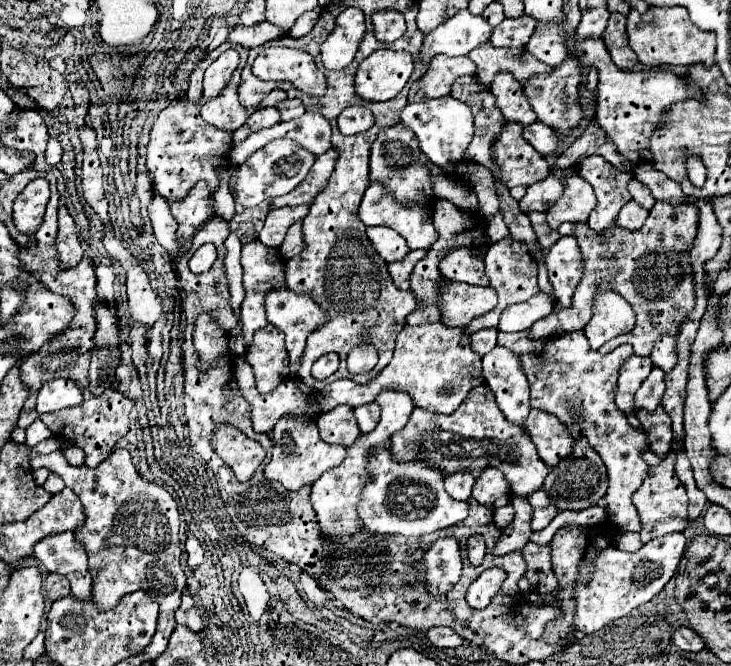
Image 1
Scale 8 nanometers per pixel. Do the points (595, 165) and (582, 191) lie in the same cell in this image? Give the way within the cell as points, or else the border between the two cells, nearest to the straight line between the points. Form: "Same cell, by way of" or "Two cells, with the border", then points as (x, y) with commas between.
Two cells, with the border (578, 173), (592, 185), (597, 198), (596, 207), (589, 215), (587, 225)

